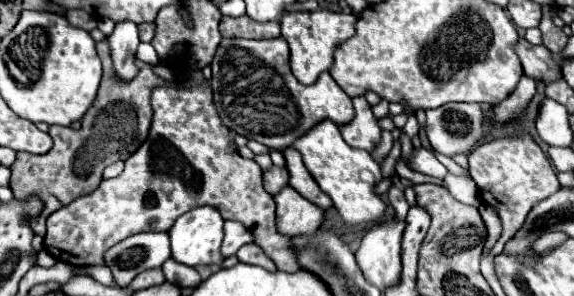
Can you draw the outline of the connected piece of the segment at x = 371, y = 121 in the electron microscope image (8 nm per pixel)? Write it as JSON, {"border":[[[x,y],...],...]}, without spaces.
{"border":[[[359,96],[353,100],[355,106],[355,116],[351,122],[347,122],[347,126],[339,126],[343,140],[353,146],[353,148],[363,148],[373,152],[373,148],[379,144],[381,140],[381,128],[377,118],[371,112],[369,102]]]}

